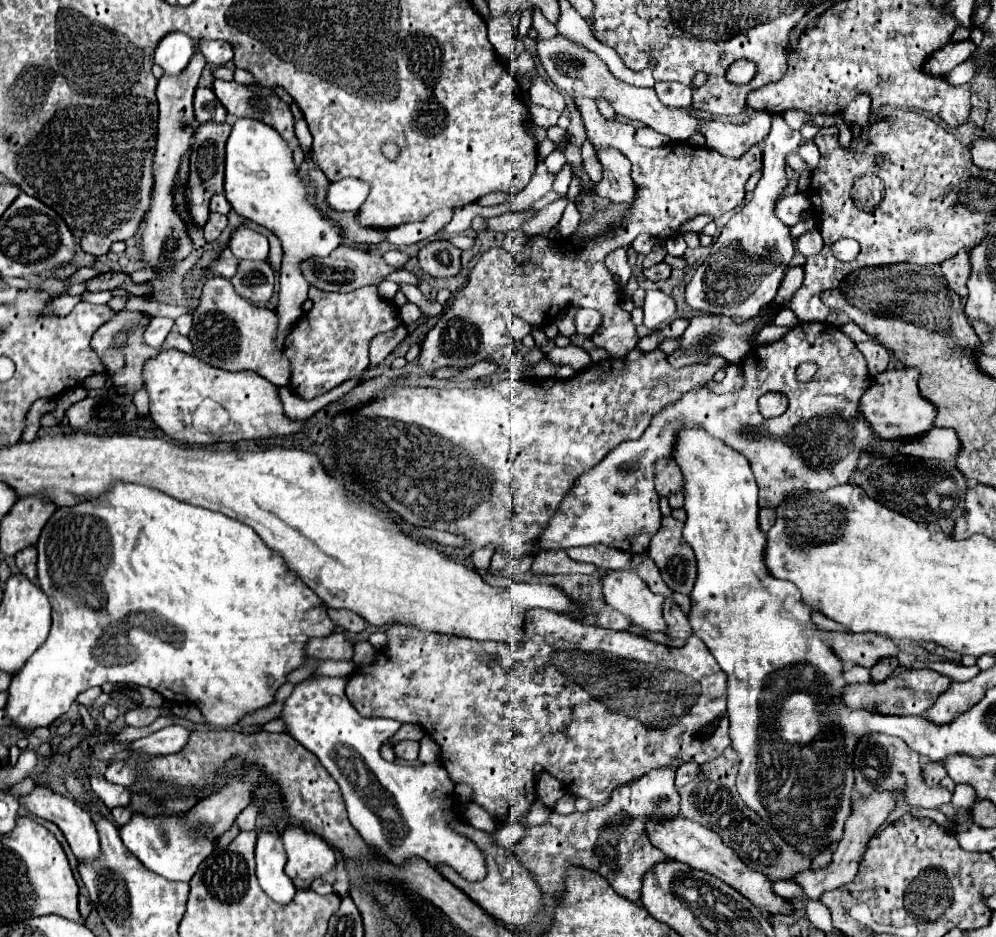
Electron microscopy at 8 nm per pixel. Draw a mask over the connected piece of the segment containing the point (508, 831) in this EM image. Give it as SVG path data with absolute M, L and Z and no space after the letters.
M510 823L510 825L504 825L502 829L498 829L494 835L498 839L498 845L516 847L516 843L520 843L520 835L524 835L524 827L520 823Z

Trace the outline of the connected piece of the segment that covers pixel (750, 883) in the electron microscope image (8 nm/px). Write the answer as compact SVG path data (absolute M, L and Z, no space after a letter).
M674 817L674 819L666 819L662 823L648 821L646 831L648 831L648 837L650 837L652 845L658 847L660 851L664 851L668 857L672 857L676 861L682 861L682 863L686 863L694 869L700 869L700 871L704 871L712 877L718 877L720 881L724 881L730 887L734 887L736 891L740 891L756 907L760 907L760 911L764 911L768 915L792 913L790 903L772 891L772 883L766 875L760 875L760 873L748 869L740 861L740 857L730 847L726 847L724 841L714 831L702 827L700 823L694 823L694 821L684 819L684 817Z

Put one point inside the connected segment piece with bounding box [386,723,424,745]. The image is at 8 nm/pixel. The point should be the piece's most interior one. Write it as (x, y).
(407, 731)

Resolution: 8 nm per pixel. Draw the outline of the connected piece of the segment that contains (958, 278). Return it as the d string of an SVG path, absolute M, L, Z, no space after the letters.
M962 249L958 255L954 255L942 263L942 275L948 279L950 289L960 297L966 297L968 294L967 280L971 270L969 251L970 249Z

